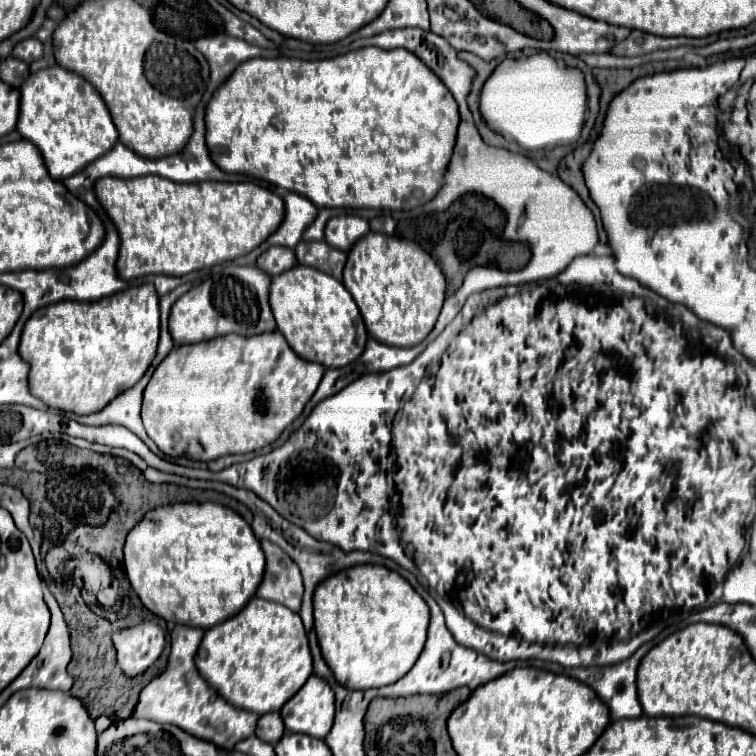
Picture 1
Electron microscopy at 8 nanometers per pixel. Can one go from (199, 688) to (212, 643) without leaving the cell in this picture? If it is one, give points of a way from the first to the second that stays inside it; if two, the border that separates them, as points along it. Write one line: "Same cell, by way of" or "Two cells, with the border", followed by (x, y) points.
Two cells, with the border (205, 630), (205, 636), (195, 655), (195, 665), (200, 670), (205, 681), (219, 693)

